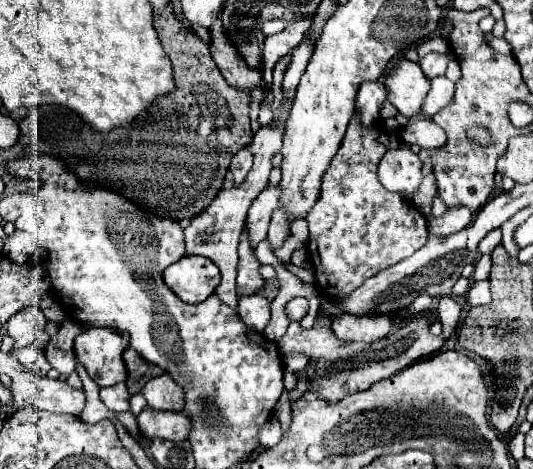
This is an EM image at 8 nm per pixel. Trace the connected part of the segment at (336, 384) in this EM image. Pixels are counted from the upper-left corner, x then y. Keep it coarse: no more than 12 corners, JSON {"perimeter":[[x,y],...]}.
{"perimeter":[[425,316],[389,336],[341,342],[319,320],[291,322],[281,354],[315,362],[327,402],[363,392],[443,346]]}

